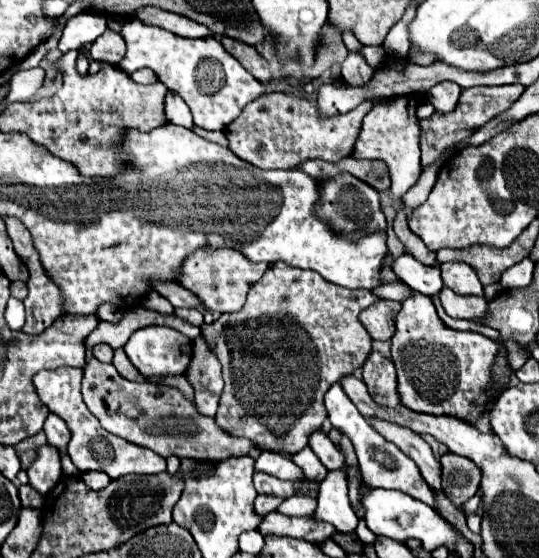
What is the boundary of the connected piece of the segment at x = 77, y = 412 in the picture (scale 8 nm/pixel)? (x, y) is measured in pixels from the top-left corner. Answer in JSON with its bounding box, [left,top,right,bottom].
[33,368,165,480]

